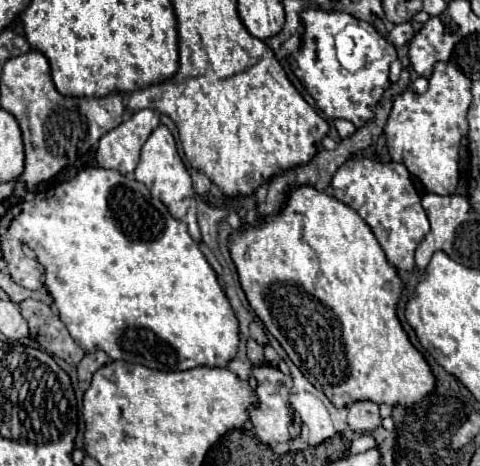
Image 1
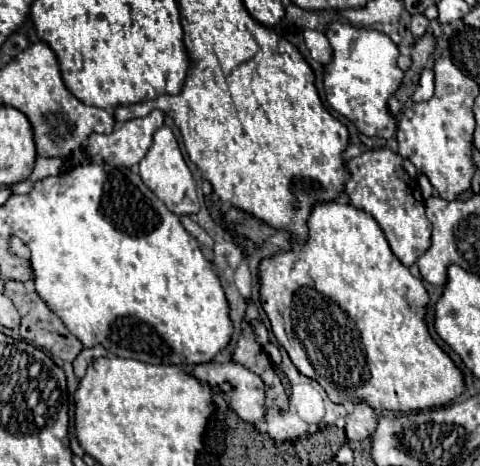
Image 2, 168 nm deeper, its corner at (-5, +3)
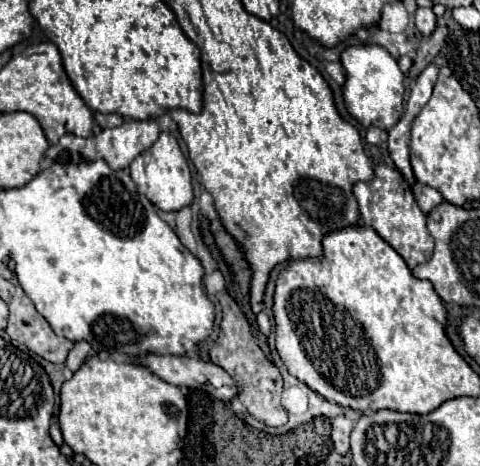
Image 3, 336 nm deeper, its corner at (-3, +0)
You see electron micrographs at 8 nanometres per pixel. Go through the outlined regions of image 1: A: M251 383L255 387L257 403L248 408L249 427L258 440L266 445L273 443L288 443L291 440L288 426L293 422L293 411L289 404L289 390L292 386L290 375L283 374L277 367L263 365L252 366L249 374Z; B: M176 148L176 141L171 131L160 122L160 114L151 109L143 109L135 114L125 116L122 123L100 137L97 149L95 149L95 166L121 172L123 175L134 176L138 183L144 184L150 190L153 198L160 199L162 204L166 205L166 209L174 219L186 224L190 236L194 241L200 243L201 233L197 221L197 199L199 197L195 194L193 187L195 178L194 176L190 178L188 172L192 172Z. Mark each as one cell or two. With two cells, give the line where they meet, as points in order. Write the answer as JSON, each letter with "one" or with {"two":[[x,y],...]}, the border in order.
{"A":"one","B":{"two":[[160,122],[141,146],[138,161],[134,168],[134,175]]}}

